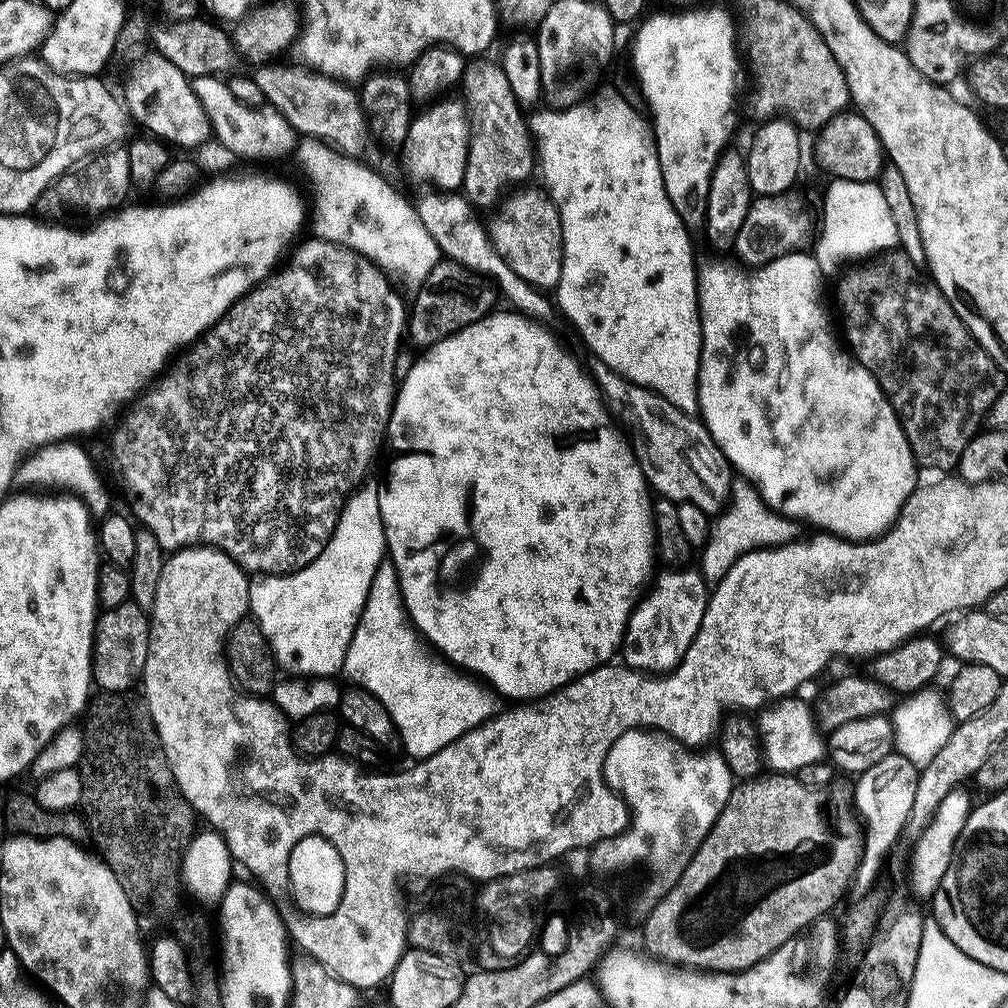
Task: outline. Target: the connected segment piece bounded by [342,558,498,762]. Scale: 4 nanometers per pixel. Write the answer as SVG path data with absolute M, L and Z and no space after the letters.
M385 558L380 561L378 570L374 570L364 609L360 612L360 620L346 650L342 672L352 679L353 685L371 692L378 702L382 702L382 706L386 706L396 724L399 743L402 748L404 744L405 750L416 762L453 744L459 736L480 727L498 712L497 697L491 691L488 693L479 688L468 681L471 679L467 675L447 663L439 659L431 660L420 644L421 637L404 610L396 567L391 559Z

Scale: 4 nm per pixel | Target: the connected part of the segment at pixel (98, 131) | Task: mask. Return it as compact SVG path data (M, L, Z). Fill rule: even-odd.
M36 54L21 56L15 63L19 69L24 69L24 72L31 72L33 76L44 80L48 89L56 95L56 103L60 107L58 148L66 150L64 154L68 158L69 170L77 167L81 162L87 161L93 154L112 146L115 140L122 139L121 141L123 141L129 135L130 117L125 105L118 99L117 93L115 96L100 81L100 78L96 76L66 76L63 72L55 72Z

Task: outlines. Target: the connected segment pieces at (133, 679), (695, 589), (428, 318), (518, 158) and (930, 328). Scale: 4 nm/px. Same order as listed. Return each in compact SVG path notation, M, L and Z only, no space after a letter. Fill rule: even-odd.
M134 603L105 608L96 617L96 635L92 638L92 679L100 692L121 694L137 687L148 657L150 616Z
M684 566L662 573L653 582L652 589L637 599L628 615L622 641L622 660L627 667L639 668L649 674L667 674L683 660L690 642L694 642L706 614L710 588L695 567L680 567Z
M442 258L423 280L416 301L411 301L406 316L406 340L419 350L427 350L439 340L445 340L458 330L483 320L497 307L498 292L485 277L472 272L457 260ZM496 304L496 305L495 305Z
M483 60L469 63L462 77L462 96L471 123L462 192L468 203L477 209L495 209L501 203L500 195L511 184L522 183L531 174L532 168L534 172L534 140L529 125L526 120L524 124L524 116L520 113L522 105L510 90L510 82L506 82L504 69L499 63L492 61L491 64Z
M889 250L879 258L873 259L862 268L856 269L854 272L845 271L839 277L840 289L837 290L836 296L840 299L840 316L844 319L844 336L847 347L850 349L853 357L862 366L866 366L866 370L870 370L870 374L878 382L878 386L882 390L882 394L890 402L890 406L894 410L894 414L900 419L902 430L908 439L908 445L912 451L913 461L917 465L920 464L924 468L933 468L934 471L940 472L936 474L948 474L948 472L957 467L962 458L962 450L966 450L968 441L972 439L974 432L972 423L979 421L981 416L991 403L997 398L1001 391L1006 387L1005 373L1000 371L1000 367L994 362L994 358L990 358L990 354L984 347L977 342L972 336L971 330L962 322L962 318L954 310L954 306L950 306L950 302L935 283L927 282L928 284L919 284L918 281L912 280L912 268L914 262L910 258L906 258L906 254L899 250Z

